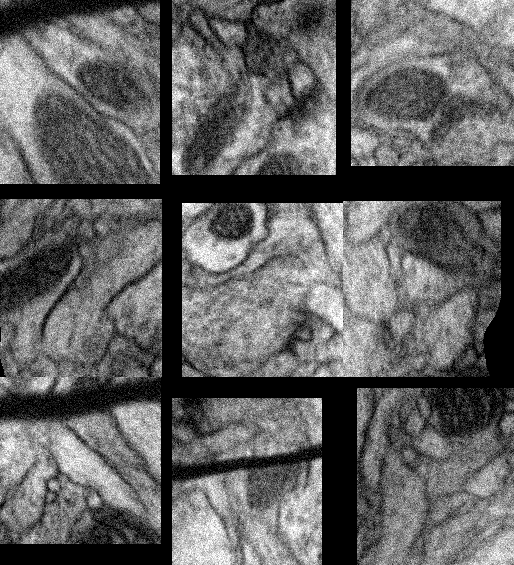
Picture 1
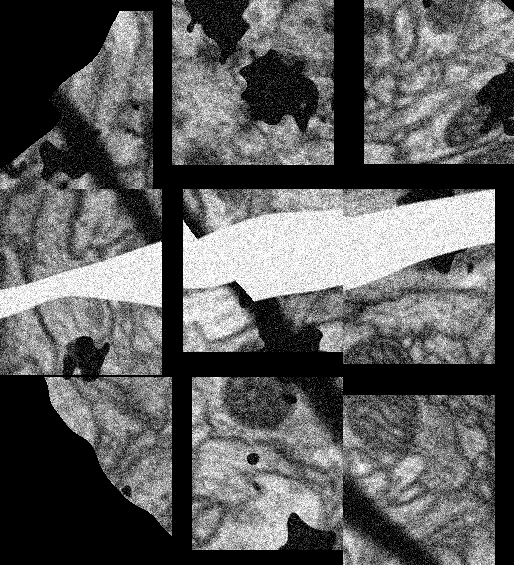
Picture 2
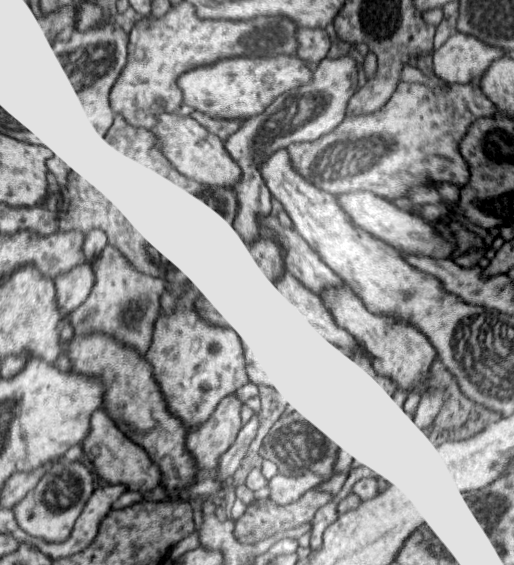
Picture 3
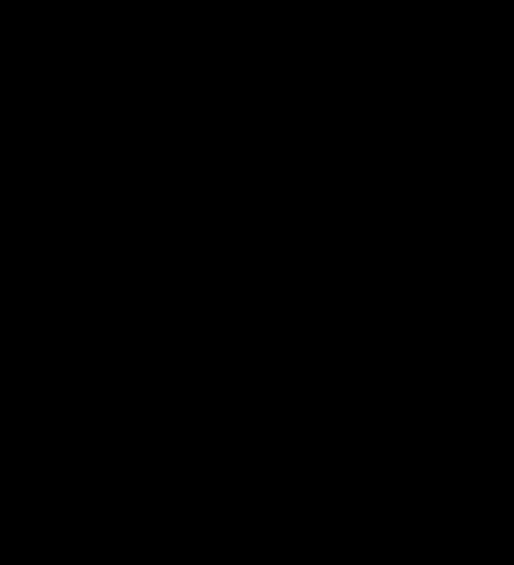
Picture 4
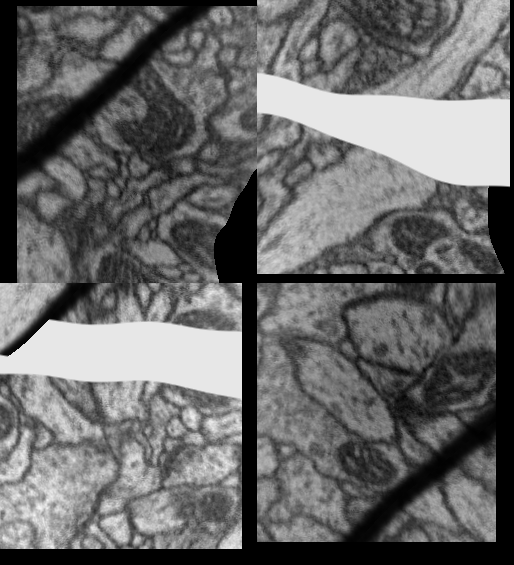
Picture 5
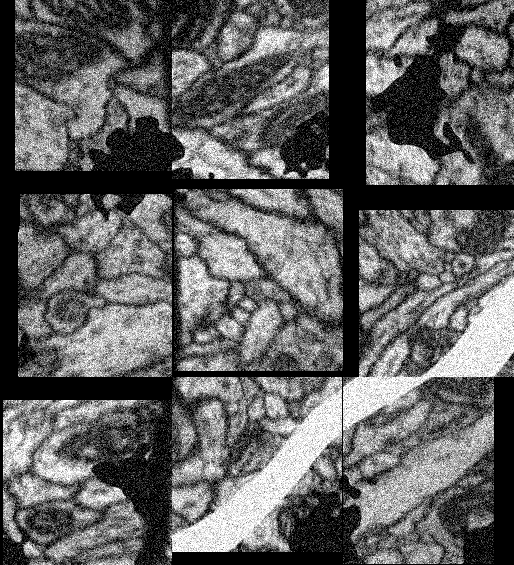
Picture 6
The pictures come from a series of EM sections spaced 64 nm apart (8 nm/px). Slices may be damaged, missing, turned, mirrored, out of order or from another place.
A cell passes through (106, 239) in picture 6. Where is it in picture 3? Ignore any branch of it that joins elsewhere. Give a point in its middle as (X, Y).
(58, 252)

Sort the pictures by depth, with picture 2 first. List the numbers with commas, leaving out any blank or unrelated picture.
2, 1, 3, 5, 6

